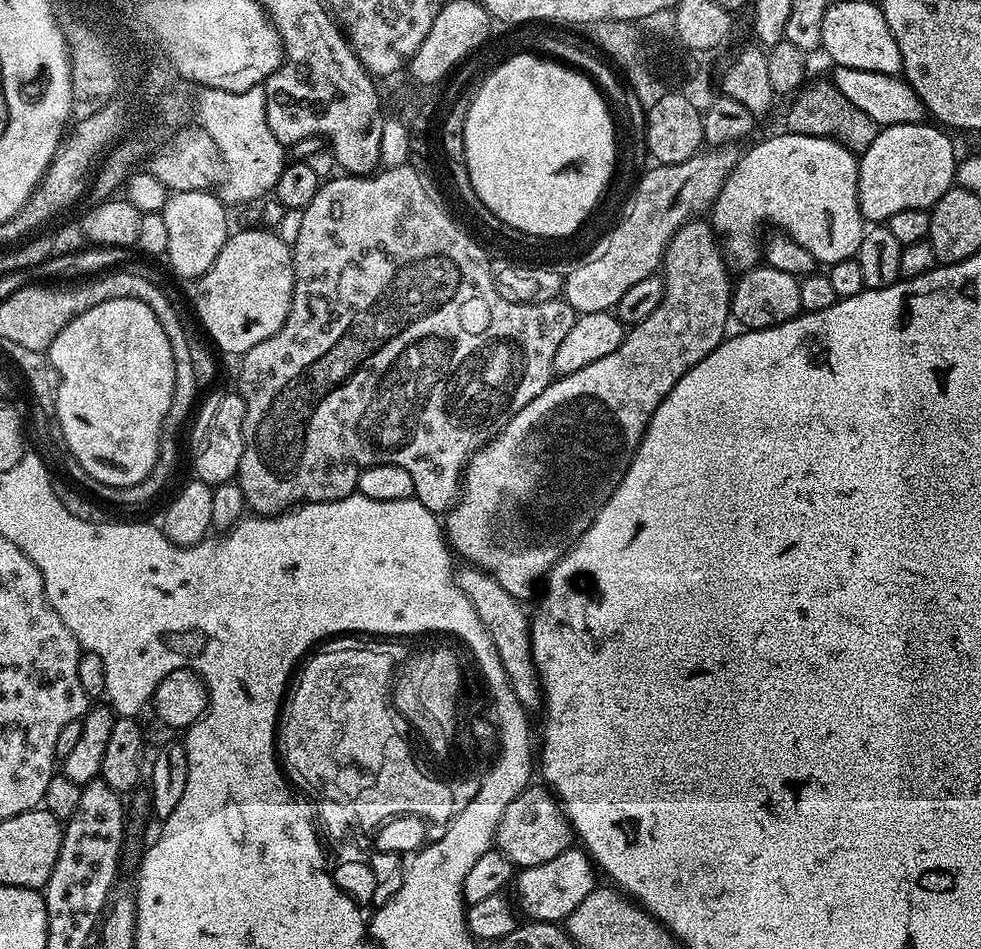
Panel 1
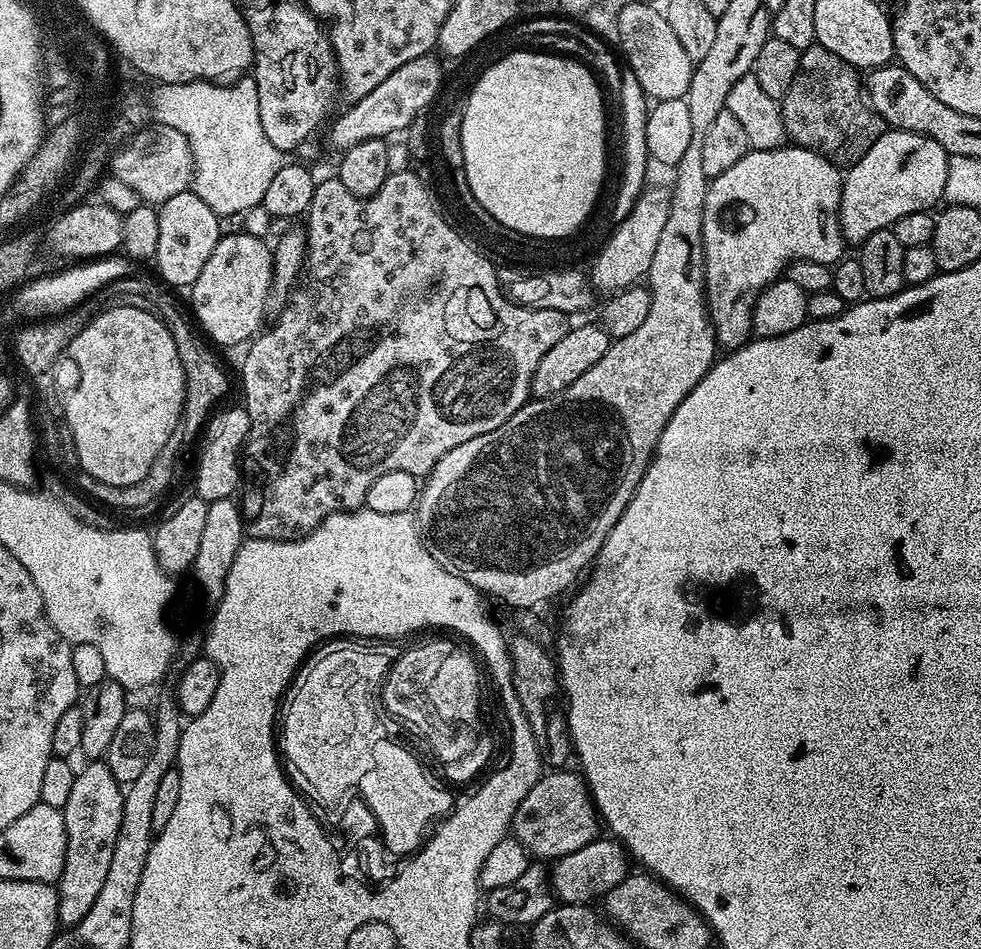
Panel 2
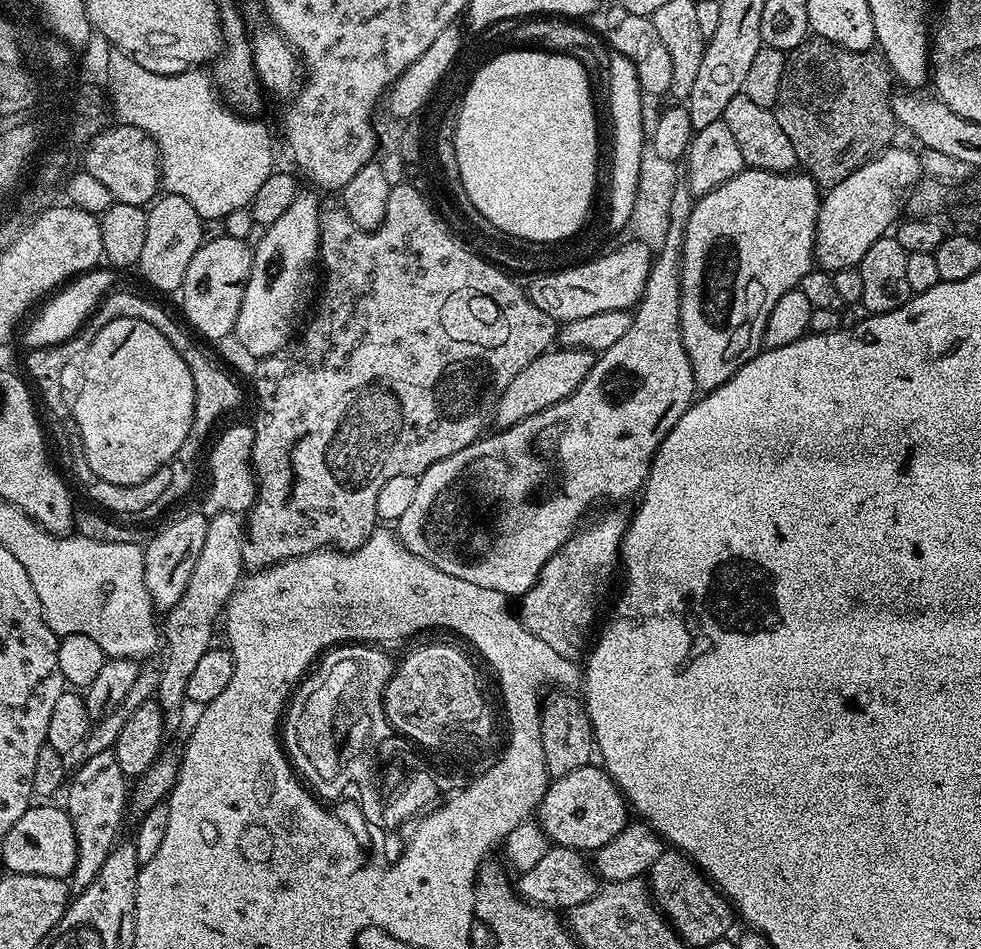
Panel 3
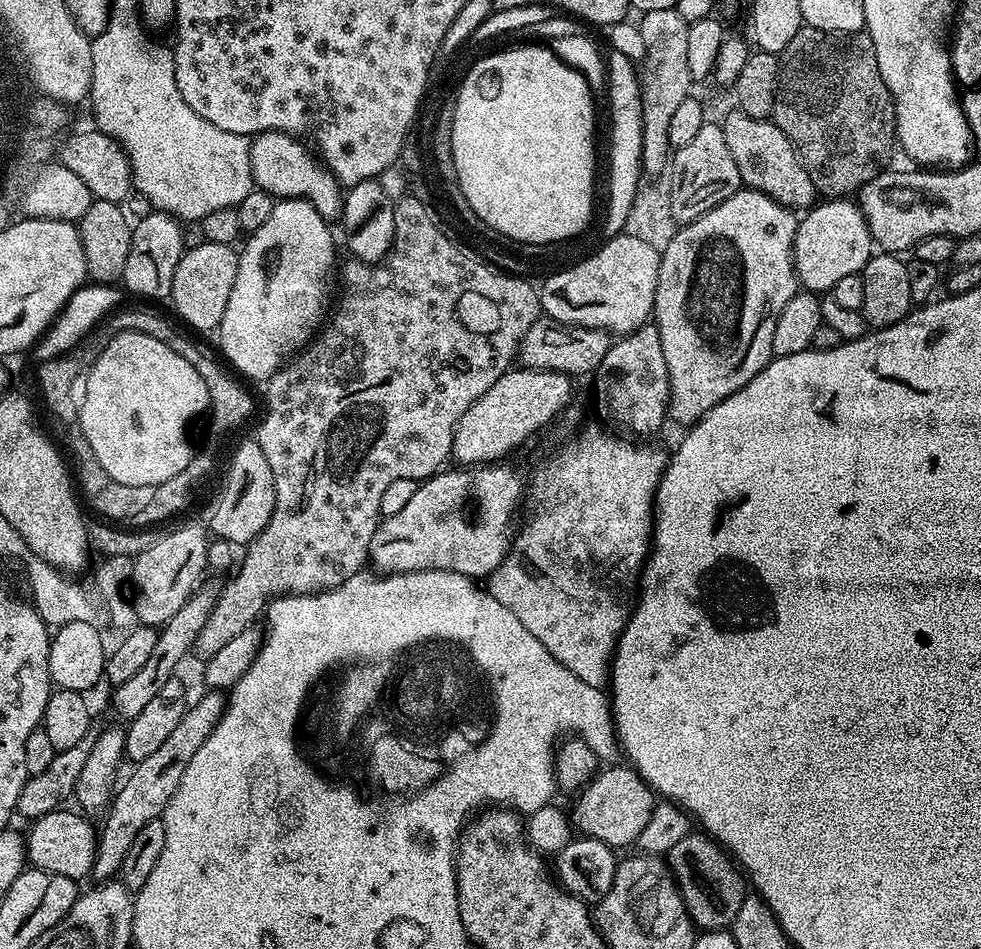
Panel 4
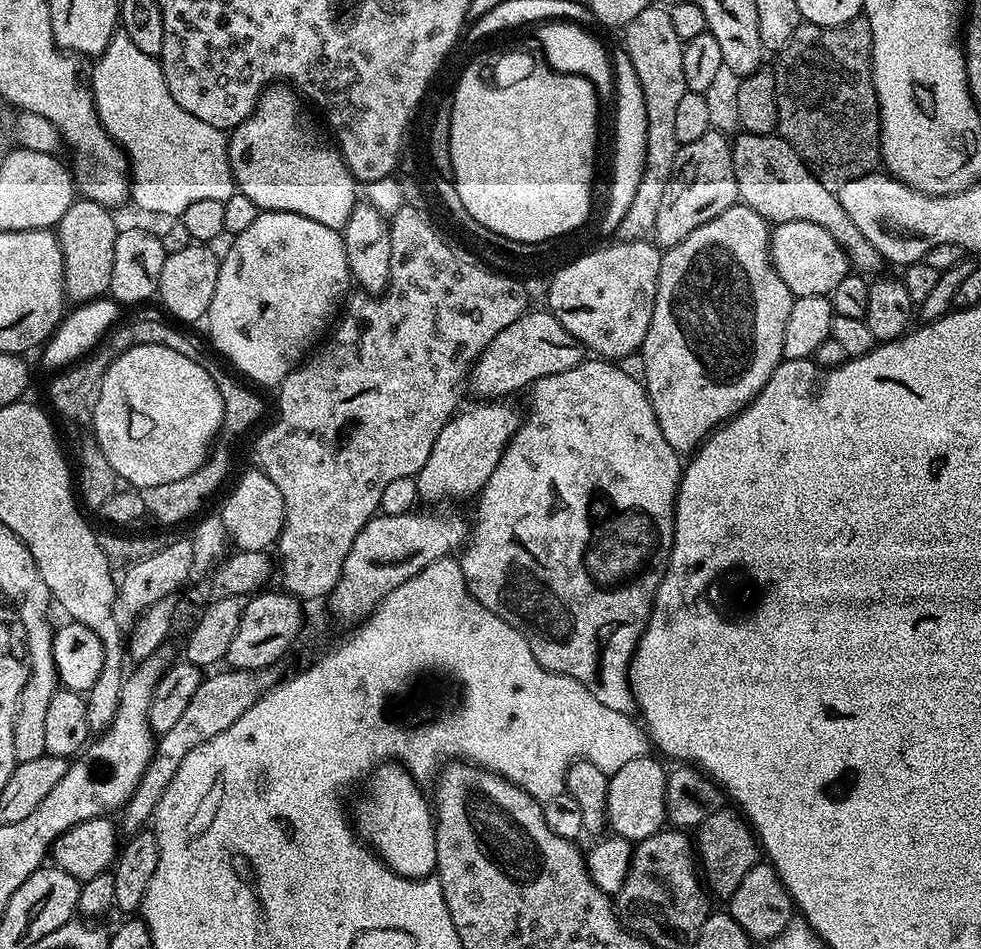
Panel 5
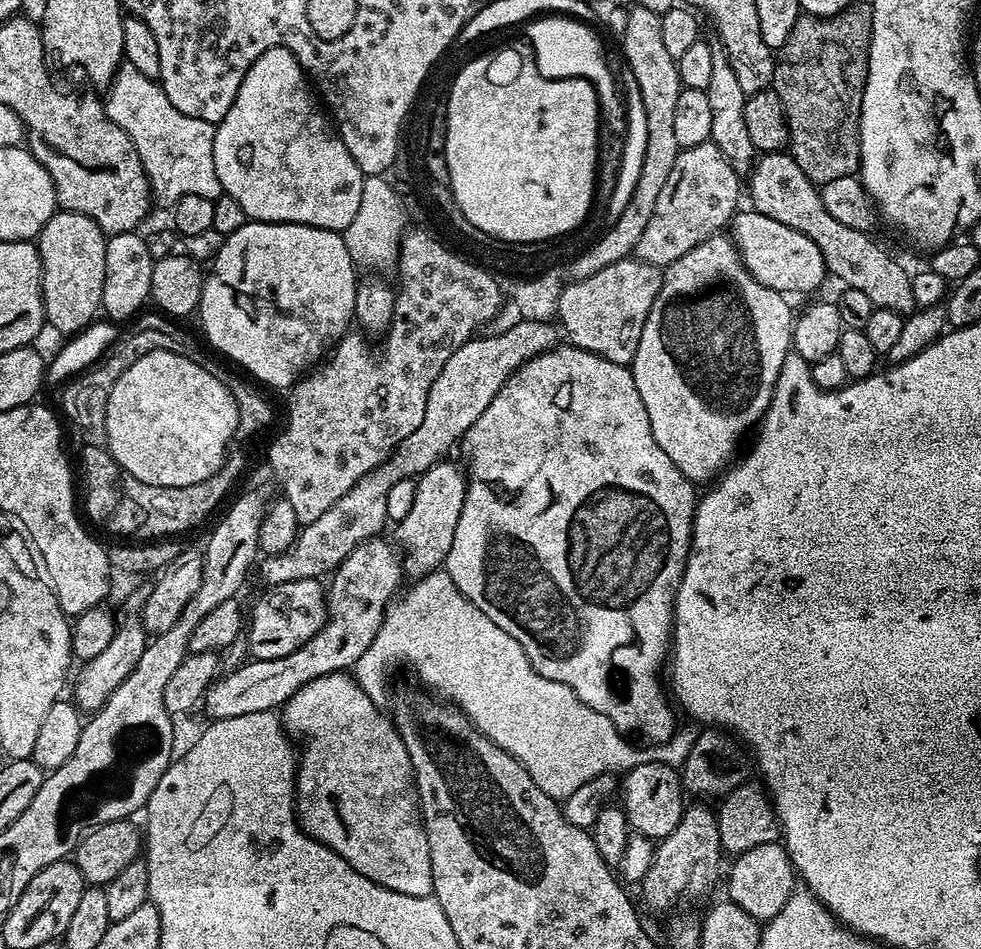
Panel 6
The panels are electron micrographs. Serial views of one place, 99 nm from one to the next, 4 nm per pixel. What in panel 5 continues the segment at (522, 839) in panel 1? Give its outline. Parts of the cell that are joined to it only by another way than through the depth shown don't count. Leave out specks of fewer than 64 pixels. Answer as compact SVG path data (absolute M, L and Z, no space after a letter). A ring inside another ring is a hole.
M645 754L634 758L632 762L622 766L608 778L608 793L606 794L606 811L608 812L608 828L615 835L633 842L650 838L655 832L665 827L666 786L668 772L659 764L661 761L655 755Z

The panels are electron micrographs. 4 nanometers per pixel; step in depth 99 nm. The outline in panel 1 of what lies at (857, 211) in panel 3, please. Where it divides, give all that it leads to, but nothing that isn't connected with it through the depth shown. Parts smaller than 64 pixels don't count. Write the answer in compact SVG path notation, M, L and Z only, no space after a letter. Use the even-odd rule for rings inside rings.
M932 122L880 128L858 159L858 206L868 222L887 222L898 210L928 210L954 187L958 155L949 133Z

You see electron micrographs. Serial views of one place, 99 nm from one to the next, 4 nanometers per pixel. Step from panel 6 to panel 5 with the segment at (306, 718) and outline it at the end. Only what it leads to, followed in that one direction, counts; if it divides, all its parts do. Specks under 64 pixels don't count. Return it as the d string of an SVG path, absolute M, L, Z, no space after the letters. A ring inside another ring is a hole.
M403 763L377 764L367 777L368 793L356 804L354 831L389 868L411 880L431 877L436 870L434 808L420 793L421 785Z

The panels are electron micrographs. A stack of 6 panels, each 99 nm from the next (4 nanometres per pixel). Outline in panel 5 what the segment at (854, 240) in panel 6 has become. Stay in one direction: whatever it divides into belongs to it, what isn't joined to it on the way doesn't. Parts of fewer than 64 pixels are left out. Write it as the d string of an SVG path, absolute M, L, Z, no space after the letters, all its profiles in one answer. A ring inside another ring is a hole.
M741 131L739 135L737 140L731 141L734 178L738 182L738 194L740 195L739 203L750 206L750 210L762 214L762 218L773 225L786 222L814 222L814 226L822 226L822 230L830 230L830 234L834 234L838 246L842 246L844 253L848 255L849 265L857 273L869 274L868 272L876 271L879 273L881 271L879 268L885 267L884 257L878 254L878 250L874 250L874 246L870 246L870 242L866 242L862 230L858 230L858 226L854 226L854 222L850 222L850 214L846 214L846 210L842 210L842 202L838 202L836 192L822 186L822 182L818 182L816 175L804 165L802 158L794 150L794 146L790 146L790 142L786 142L784 137L779 134L767 136L766 134L750 134Z

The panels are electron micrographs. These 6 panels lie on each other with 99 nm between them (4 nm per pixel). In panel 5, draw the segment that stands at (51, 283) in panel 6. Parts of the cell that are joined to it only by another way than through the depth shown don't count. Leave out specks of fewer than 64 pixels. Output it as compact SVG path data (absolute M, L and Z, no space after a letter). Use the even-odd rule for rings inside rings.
M83 198L73 199L70 210L62 214L54 231L64 252L64 295L82 305L108 292L110 274L114 274L114 244L118 225L113 209Z

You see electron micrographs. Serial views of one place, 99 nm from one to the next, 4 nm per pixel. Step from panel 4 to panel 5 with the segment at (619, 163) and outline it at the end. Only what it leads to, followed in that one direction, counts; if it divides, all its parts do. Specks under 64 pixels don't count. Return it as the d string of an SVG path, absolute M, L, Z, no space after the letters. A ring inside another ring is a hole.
M617 67L614 72L614 95L616 97L616 118L614 121L614 151L612 154L611 190L608 208L602 215L608 234L615 233L622 214L630 207L630 201L638 190L646 158L646 102L642 98L642 86L638 86L638 74L627 67Z

